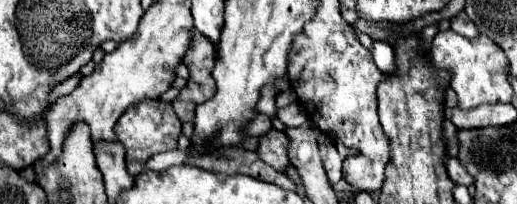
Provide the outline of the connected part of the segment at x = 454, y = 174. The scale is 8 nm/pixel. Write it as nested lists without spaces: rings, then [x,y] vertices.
[[[446,157],[444,159],[444,165],[446,165],[446,171],[448,171],[448,177],[456,183],[456,185],[472,185],[472,177],[464,171],[464,167],[460,167],[458,159],[456,157]]]

